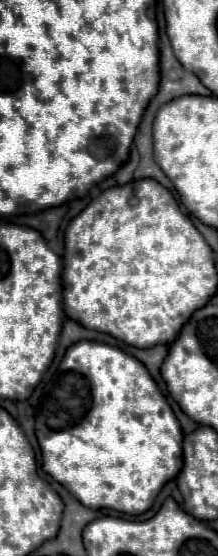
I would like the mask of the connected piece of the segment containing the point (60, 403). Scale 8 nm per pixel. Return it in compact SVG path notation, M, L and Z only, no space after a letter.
M94 341L74 343L72 347L68 347L58 371L60 371L60 387L52 395L54 403L44 403L44 407L48 407L48 405L50 407L48 409L40 407L38 413L36 413L36 437L38 437L38 443L40 443L40 451L42 451L42 469L44 469L44 473L48 473L58 483L62 483L82 505L86 505L90 509L114 509L114 511L128 513L128 515L146 513L152 507L152 503L154 503L156 495L160 493L160 489L168 481L172 481L180 473L180 467L182 467L182 429L180 429L180 423L174 417L174 411L168 405L166 397L159 390L157 384L154 383L154 379L150 377L146 367L136 357L124 353L118 347L110 347L106 343L94 343Z

